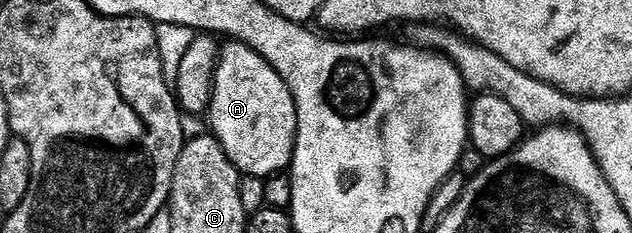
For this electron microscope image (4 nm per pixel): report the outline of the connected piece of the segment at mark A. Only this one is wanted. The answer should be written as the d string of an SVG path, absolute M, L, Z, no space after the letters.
M229 42L220 52L220 61L216 64L216 80L212 86L212 103L206 115L210 121L211 134L222 145L230 161L245 176L265 177L276 175L279 171L287 172L292 166L292 154L296 148L296 130L298 113L296 102L282 77L254 49L245 43Z

